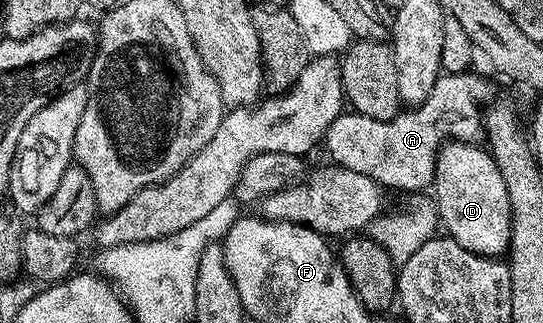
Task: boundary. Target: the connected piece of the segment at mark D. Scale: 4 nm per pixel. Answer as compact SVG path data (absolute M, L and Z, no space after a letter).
M446 142L440 145L435 173L435 207L440 227L450 240L459 242L463 250L501 258L509 250L509 227L513 217L511 202L507 198L507 182L503 182L503 174L499 174L499 166L495 166L488 151L477 146L473 142Z

